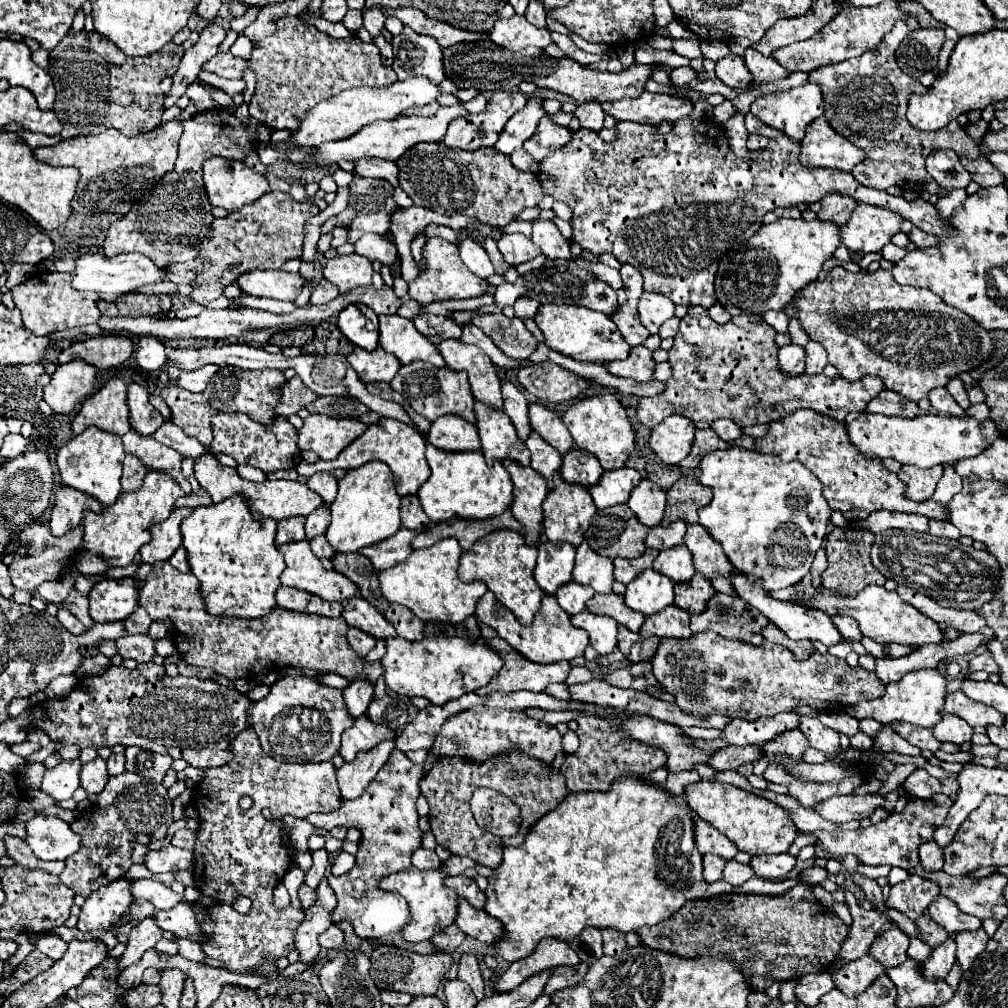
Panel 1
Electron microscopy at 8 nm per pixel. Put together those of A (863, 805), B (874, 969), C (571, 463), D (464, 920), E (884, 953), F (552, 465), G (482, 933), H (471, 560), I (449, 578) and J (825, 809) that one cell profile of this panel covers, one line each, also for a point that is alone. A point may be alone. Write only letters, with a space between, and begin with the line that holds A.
A J
B
C
D G
E
F
H
I

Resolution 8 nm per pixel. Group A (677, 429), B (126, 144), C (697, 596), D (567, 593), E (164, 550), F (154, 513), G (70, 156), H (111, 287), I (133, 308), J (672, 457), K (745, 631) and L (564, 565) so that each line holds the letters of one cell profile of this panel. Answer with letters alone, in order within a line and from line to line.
A J
B G
C
D
E
F
H
I
K
L

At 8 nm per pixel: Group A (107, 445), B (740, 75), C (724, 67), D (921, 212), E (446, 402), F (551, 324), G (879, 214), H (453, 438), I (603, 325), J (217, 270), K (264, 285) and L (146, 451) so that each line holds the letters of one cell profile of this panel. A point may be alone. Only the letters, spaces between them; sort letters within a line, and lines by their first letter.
A
B C
D
E
F I
G
H
J
K
L

